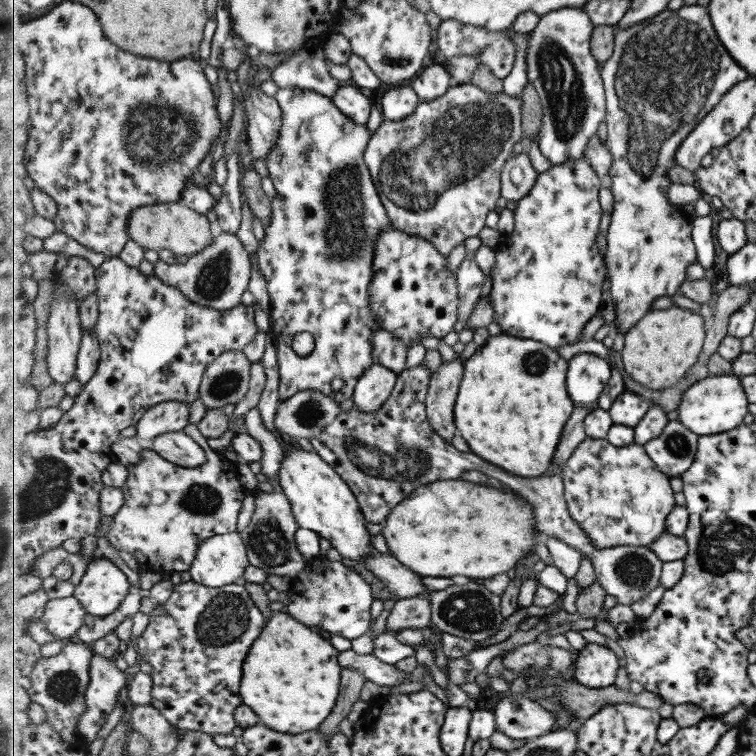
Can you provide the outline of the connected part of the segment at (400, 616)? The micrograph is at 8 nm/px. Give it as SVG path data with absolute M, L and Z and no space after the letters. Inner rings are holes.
M417 595L413 598L397 598L383 628L387 632L397 634L403 629L426 628L431 621L431 597Z

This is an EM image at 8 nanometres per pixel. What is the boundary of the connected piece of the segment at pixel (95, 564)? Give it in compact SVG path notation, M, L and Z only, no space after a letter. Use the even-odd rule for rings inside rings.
M97 557L89 563L75 596L89 614L107 616L119 610L130 593L129 576L111 560Z

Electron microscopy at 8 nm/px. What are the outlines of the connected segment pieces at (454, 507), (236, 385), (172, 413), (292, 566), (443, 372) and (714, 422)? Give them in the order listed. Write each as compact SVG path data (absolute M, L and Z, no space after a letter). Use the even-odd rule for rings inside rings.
M441 480L417 487L403 502L391 509L381 535L390 553L423 577L490 579L509 572L526 554L534 552L533 528L537 530L536 523L533 504L529 504L521 494L513 496L467 480Z
M242 350L224 352L207 368L199 400L208 409L237 405L249 392L251 366L251 359Z
M171 400L152 407L135 426L136 438L143 449L153 449L155 438L167 432L181 432L192 424L190 404Z
M279 489L271 492L257 490L254 498L255 510L251 521L240 532L240 536L249 550L250 564L262 568L267 574L286 576L294 580L299 573L305 570L309 560L301 554L296 544L295 534L300 527L297 517L293 514L291 502L287 495Z
M457 354L454 361L441 363L438 371L432 374L430 382L430 391L426 398L426 412L430 418L430 424L434 426L436 432L446 438L446 441L450 443L451 438L455 436L457 432L455 408L456 401L458 400L461 383L465 373L465 359L461 358L461 355Z
M735 374L709 377L700 380L687 389L678 408L678 419L688 430L700 438L710 435L721 435L743 424L745 416L750 414L750 401L743 380Z

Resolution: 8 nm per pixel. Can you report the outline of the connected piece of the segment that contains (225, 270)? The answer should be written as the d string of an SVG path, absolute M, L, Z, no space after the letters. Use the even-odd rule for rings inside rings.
M222 232L212 239L203 252L188 257L186 263L169 264L159 258L155 262L154 274L181 290L191 302L219 311L229 311L241 305L243 295L249 291L251 265L250 254L243 248L241 240L235 234Z

